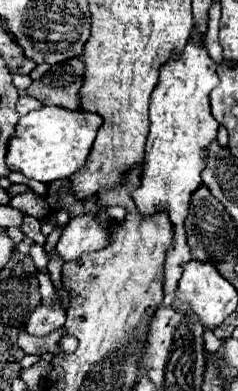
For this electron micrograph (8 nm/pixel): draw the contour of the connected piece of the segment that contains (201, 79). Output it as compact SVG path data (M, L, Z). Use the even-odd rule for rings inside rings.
M190 42L180 56L174 56L162 66L160 82L150 98L150 134L144 146L140 188L132 192L132 200L142 216L166 212L174 228L174 240L164 262L162 308L168 308L174 300L174 290L182 274L180 264L190 260L190 248L186 244L186 216L190 210L190 196L202 186L200 174L204 170L206 150L216 140L218 132L218 122L212 118L208 102L208 96L216 86L216 62L208 56L204 44Z

